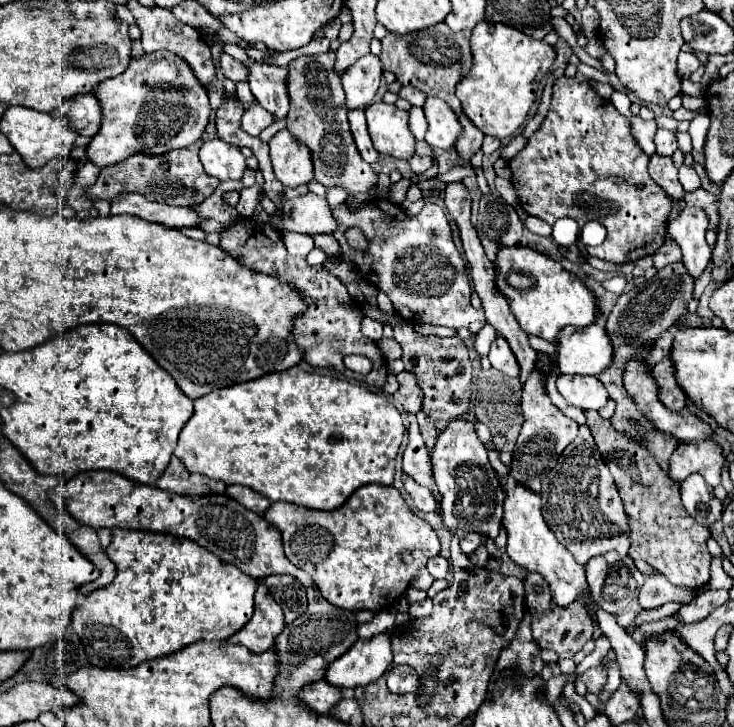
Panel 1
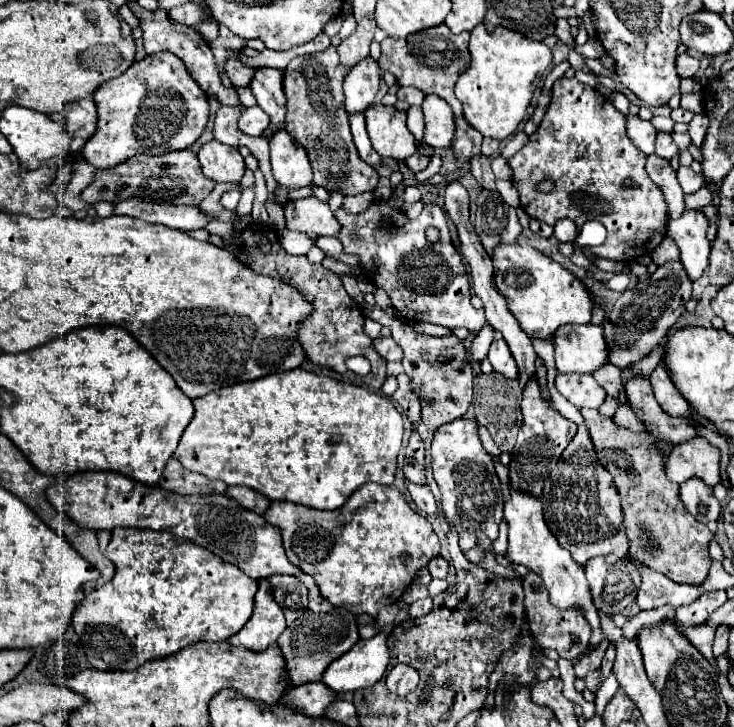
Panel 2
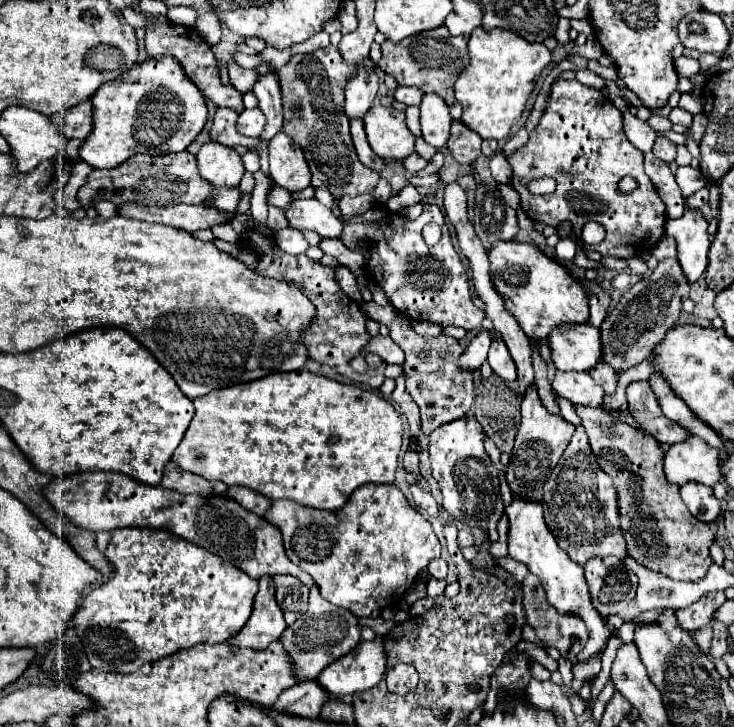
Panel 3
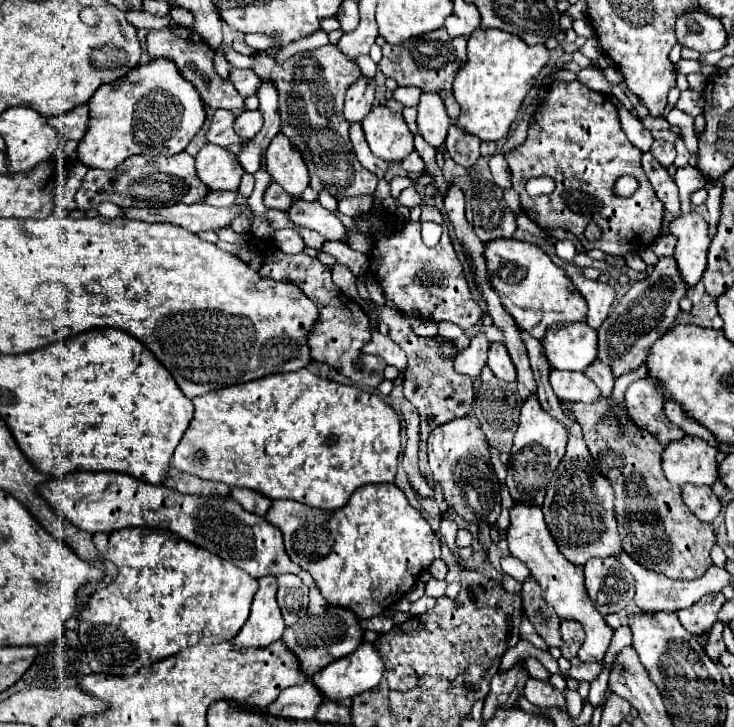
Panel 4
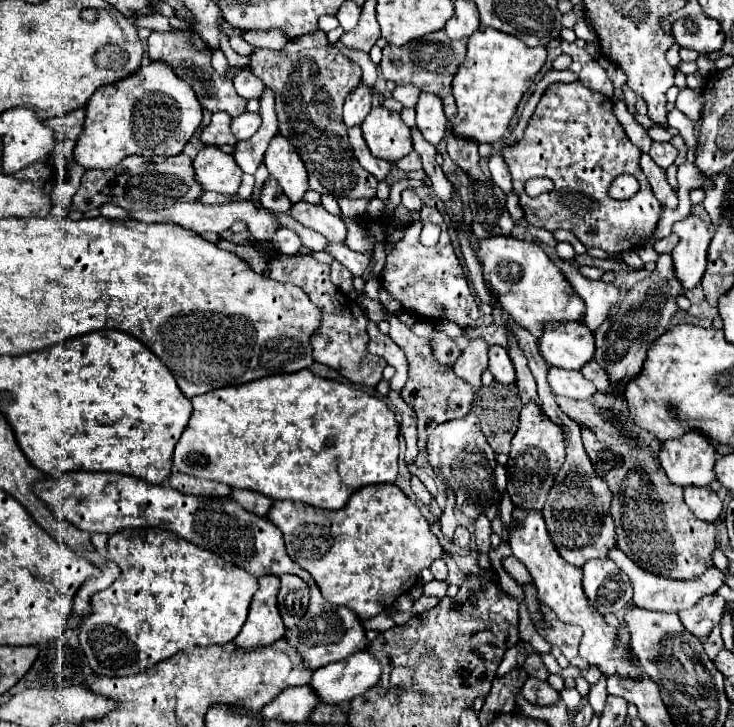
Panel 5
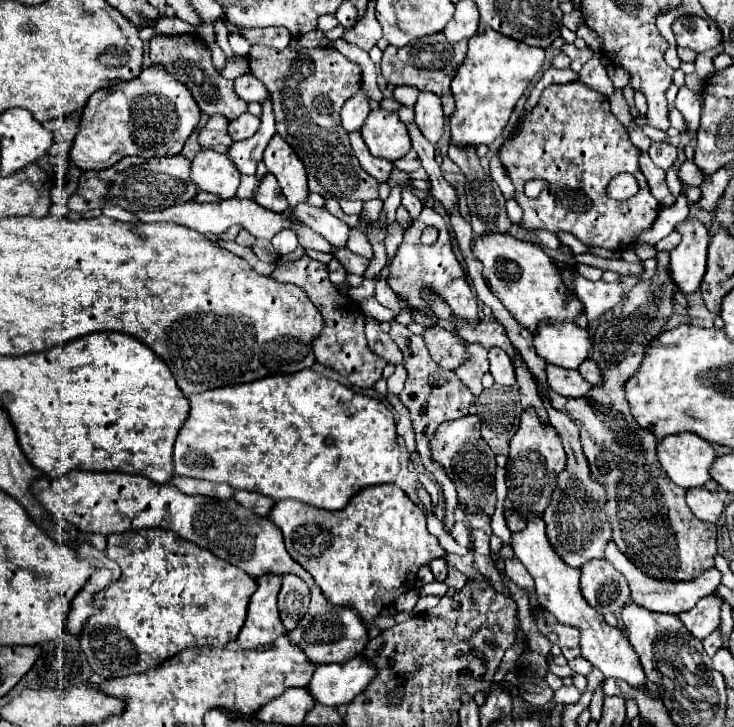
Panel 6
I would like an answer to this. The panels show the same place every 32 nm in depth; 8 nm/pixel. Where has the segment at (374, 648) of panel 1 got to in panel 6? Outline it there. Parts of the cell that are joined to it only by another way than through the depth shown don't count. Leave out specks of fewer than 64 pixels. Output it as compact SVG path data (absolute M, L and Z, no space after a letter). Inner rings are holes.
M364 656L344 664L322 664L316 668L308 692L324 706L340 706L354 700L376 676L376 668Z

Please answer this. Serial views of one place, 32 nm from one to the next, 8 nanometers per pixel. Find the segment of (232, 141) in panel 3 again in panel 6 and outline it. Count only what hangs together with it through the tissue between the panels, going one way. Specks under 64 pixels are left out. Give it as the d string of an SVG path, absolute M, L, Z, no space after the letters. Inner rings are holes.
M212 116L198 134L198 144L202 148L222 148L230 146L232 138L228 136L228 120L224 116Z

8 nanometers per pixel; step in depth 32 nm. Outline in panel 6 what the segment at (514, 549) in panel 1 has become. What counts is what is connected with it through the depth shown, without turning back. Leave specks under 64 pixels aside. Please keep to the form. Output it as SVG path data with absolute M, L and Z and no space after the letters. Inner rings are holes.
M528 516L528 526L522 532L512 534L512 548L516 558L526 566L526 570L532 574L536 582L536 596L538 602L544 610L556 616L558 622L576 626L580 630L580 648L582 648L582 658L586 658L594 668L598 668L606 678L616 678L624 680L634 688L646 690L646 676L640 664L638 654L634 652L632 644L624 636L624 632L616 626L610 626L602 614L598 614L594 608L588 606L584 596L580 594L580 570L570 568L564 560L560 560L550 546L546 532L544 532L544 522L538 520L538 516Z

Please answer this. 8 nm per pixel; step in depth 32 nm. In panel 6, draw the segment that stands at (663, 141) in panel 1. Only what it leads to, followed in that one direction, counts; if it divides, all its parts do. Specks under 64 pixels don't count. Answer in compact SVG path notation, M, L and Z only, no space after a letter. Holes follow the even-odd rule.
M656 142L656 146L650 146L648 154L650 154L652 162L662 170L668 170L676 160L676 148L666 142Z

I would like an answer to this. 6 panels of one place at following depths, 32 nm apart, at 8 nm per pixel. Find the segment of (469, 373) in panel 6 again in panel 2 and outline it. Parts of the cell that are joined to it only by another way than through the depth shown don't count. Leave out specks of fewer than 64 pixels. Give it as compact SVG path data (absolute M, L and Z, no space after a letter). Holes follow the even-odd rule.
M490 326L482 328L482 330L476 334L476 338L472 340L472 346L468 348L466 362L468 362L468 364L480 364L480 362L486 358L492 340L494 340L494 328L490 328Z

